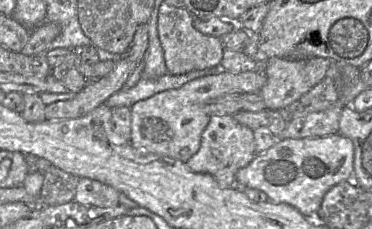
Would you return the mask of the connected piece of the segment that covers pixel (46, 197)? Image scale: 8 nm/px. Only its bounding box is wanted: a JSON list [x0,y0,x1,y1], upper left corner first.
[40,165,79,206]

